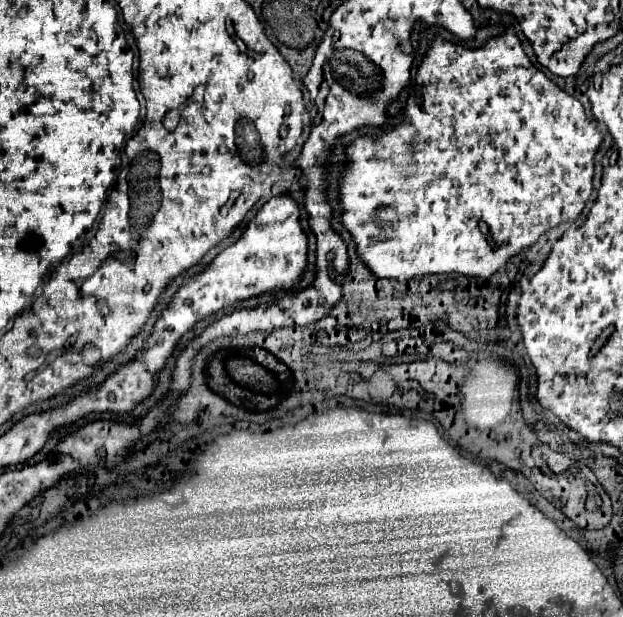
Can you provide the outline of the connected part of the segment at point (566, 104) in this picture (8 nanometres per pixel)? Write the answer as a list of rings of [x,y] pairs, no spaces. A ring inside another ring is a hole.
[[[507,29],[505,35],[491,39],[485,47],[479,49],[467,49],[437,37],[417,69],[413,95],[408,98],[402,113],[406,121],[407,113],[411,113],[413,127],[397,133],[397,139],[393,141],[383,141],[387,145],[387,153],[371,153],[371,157],[365,157],[367,161],[351,161],[351,169],[341,183],[339,195],[343,205],[343,225],[351,231],[357,243],[359,257],[377,277],[397,281],[409,281],[411,277],[421,277],[429,273],[461,273],[469,277],[489,277],[499,267],[503,267],[511,255],[517,255],[519,251],[533,245],[547,229],[563,221],[575,221],[581,215],[585,201],[591,195],[593,157],[603,141],[603,135],[597,131],[595,123],[587,119],[583,105],[575,97],[569,97],[549,77],[545,77],[543,71],[533,67],[513,29]]]

